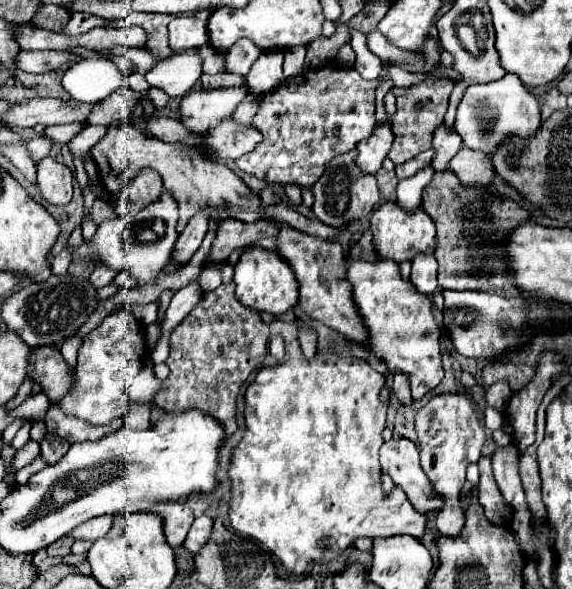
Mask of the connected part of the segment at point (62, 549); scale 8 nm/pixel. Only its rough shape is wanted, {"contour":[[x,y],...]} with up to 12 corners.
{"contour":[[61,537],[47,547],[49,557],[65,557],[71,553],[71,537]]}

